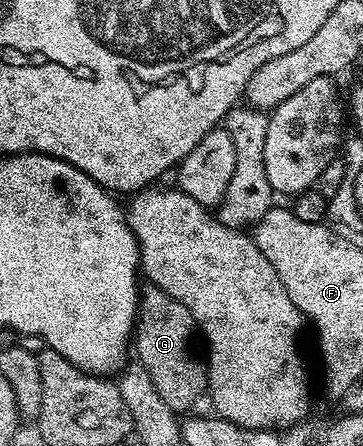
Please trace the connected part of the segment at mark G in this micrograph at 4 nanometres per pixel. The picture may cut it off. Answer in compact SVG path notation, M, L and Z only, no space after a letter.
M147 283L139 294L139 311L133 330L133 353L145 367L157 393L174 411L187 409L199 396L208 392L207 366L204 358L195 350L197 326L189 307L173 295L165 295L155 285Z

